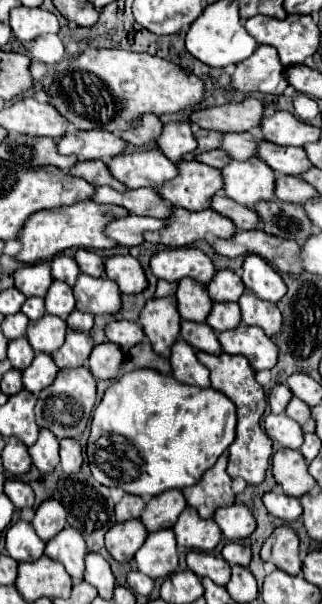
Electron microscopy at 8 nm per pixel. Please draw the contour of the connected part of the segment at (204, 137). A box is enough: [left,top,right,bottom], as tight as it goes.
[194,129,220,153]

